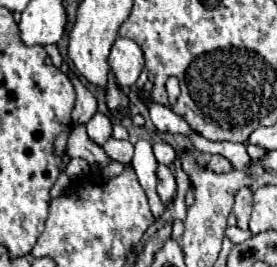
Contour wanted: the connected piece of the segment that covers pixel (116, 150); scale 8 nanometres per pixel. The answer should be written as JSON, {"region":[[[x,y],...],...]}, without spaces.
{"region":[[[108,138],[104,144],[102,144],[104,152],[116,160],[116,162],[122,162],[122,164],[128,164],[133,157],[134,146],[128,140],[116,140],[116,138]]]}

